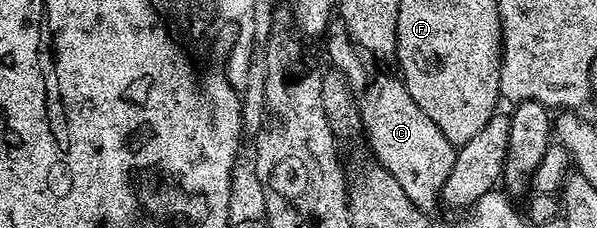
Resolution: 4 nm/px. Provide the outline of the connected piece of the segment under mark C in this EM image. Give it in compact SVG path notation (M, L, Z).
M334 26L325 41L325 51L333 62L330 64L349 80L349 90L354 96L360 97L361 126L364 138L369 138L368 150L372 158L382 163L387 173L399 181L403 193L411 197L420 211L432 212L432 207L438 206L439 192L447 181L447 173L451 173L451 165L455 165L455 145L447 141L447 137L443 137L443 129L439 129L439 125L435 125L435 121L431 121L431 117L415 105L411 93L407 93L404 82L396 74L381 75L373 83L369 67L365 64L366 56L344 26Z

